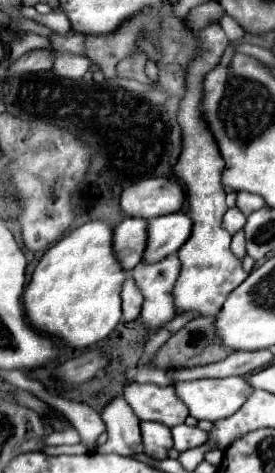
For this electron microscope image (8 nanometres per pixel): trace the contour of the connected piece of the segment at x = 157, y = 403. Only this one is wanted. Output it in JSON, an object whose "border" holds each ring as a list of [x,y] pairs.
{"border":[[[129,382],[123,388],[123,396],[143,422],[161,422],[173,428],[177,424],[183,424],[185,418],[189,416],[189,410],[175,394],[173,384],[157,386]]]}

